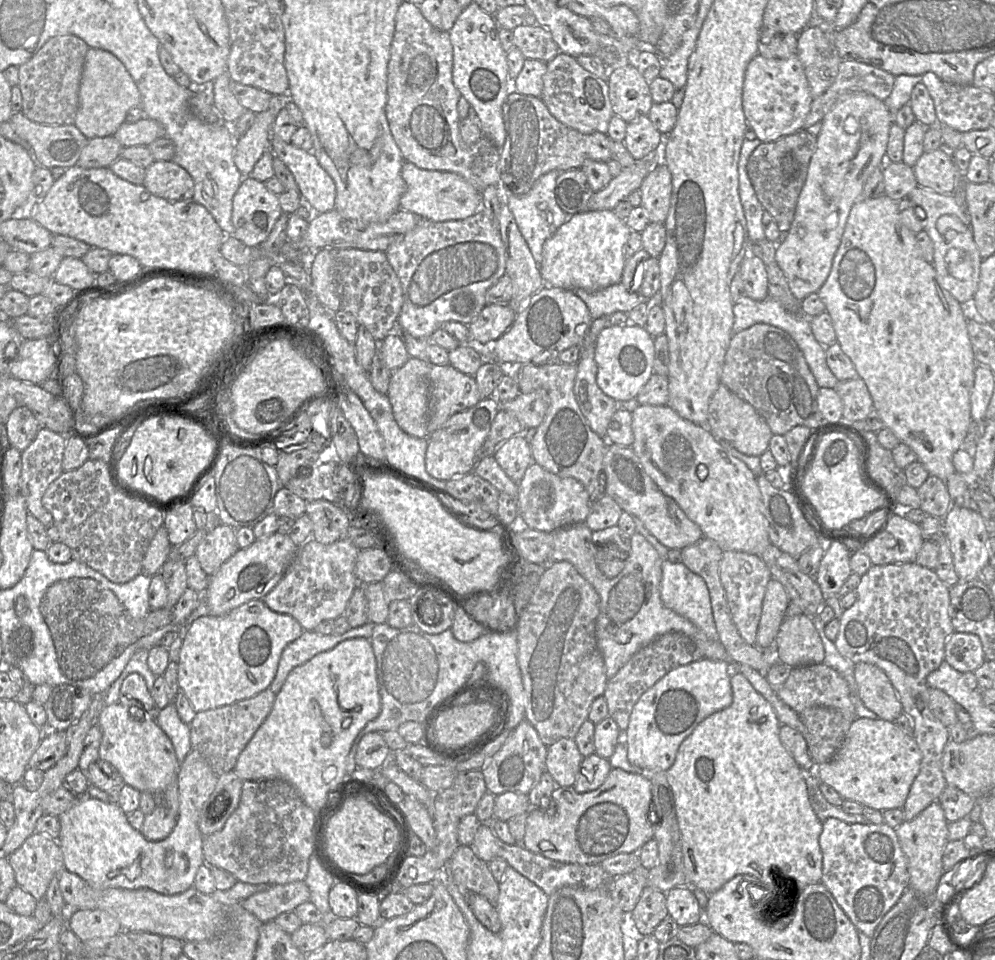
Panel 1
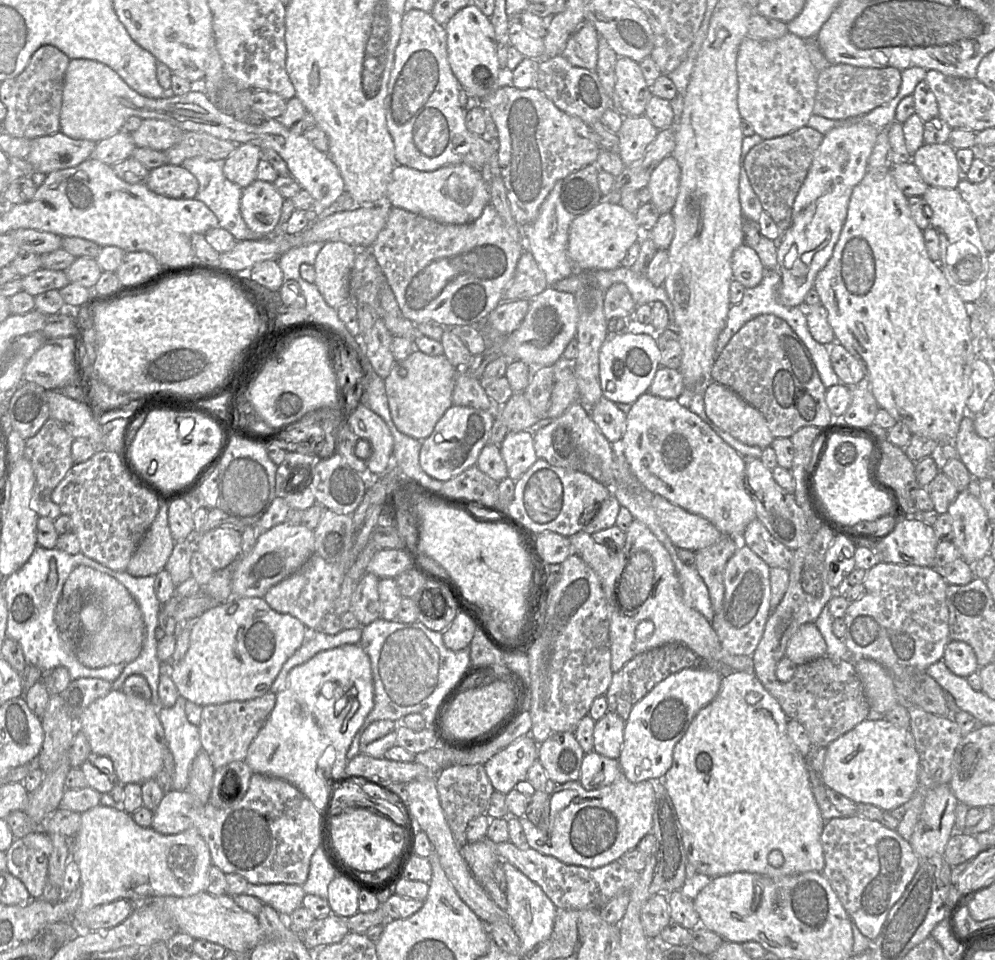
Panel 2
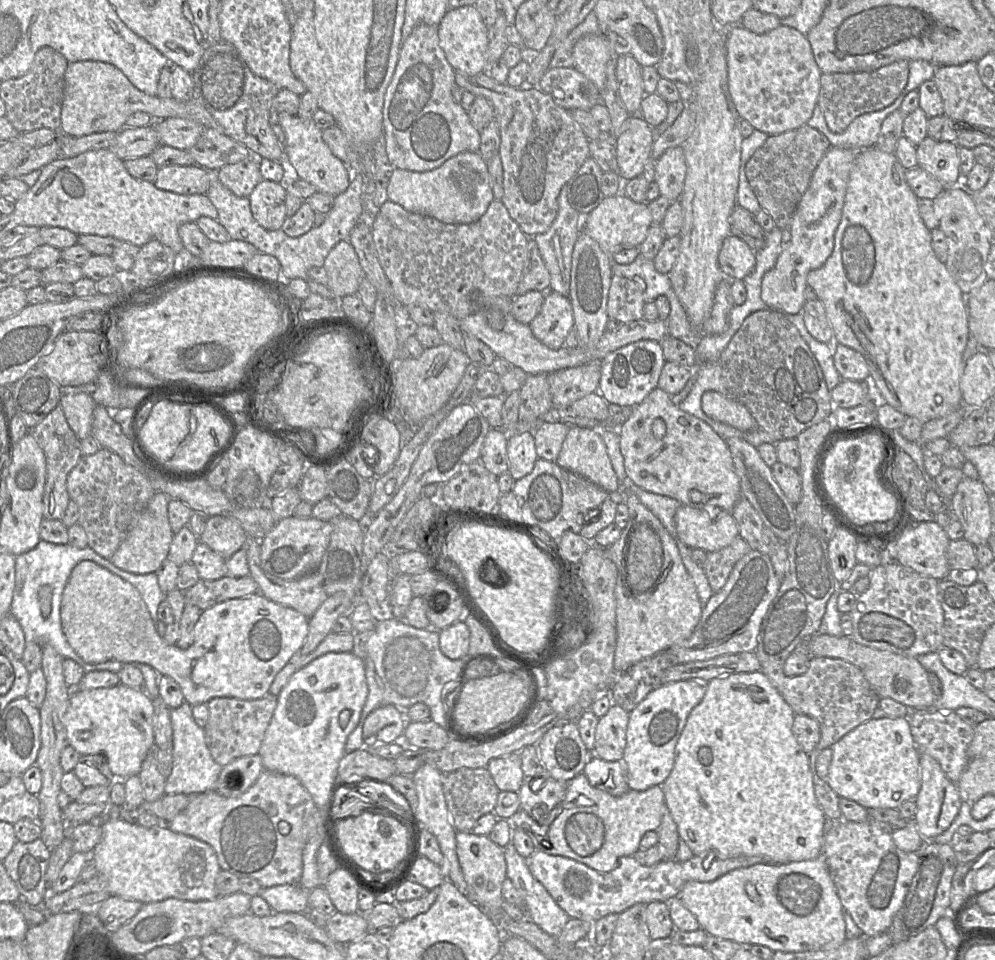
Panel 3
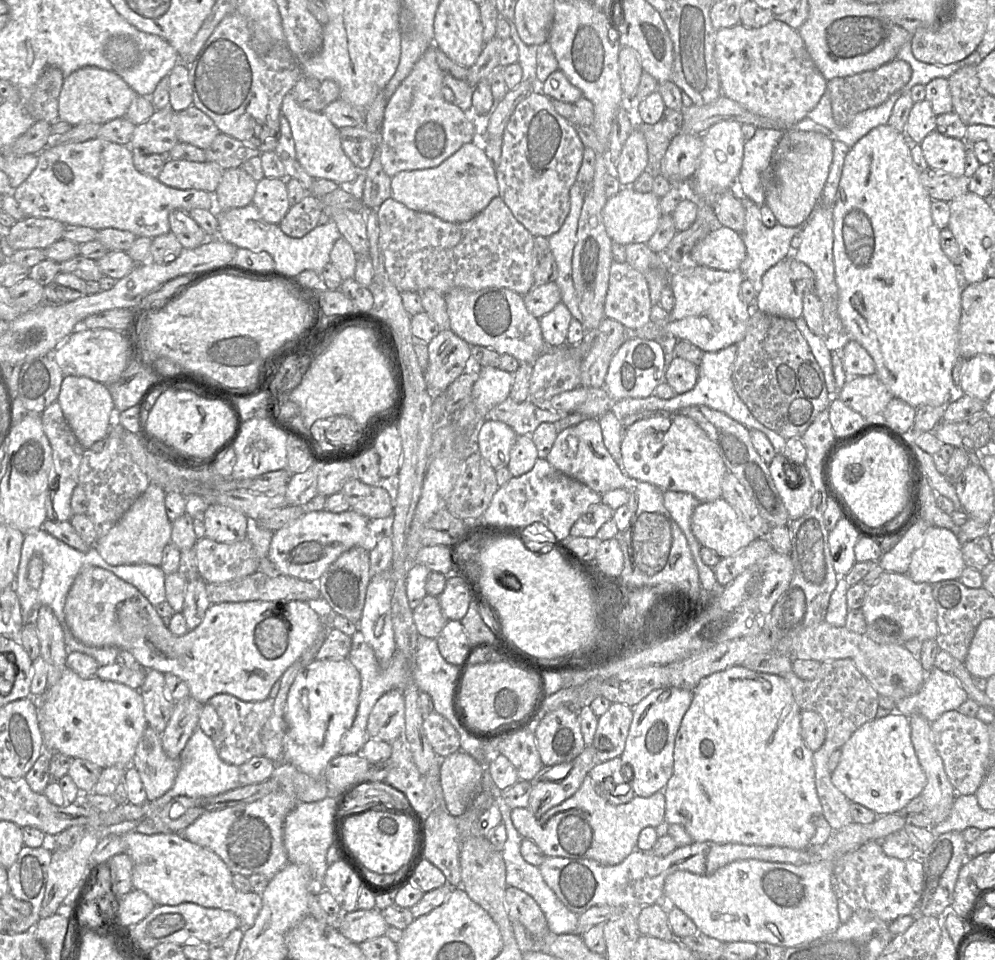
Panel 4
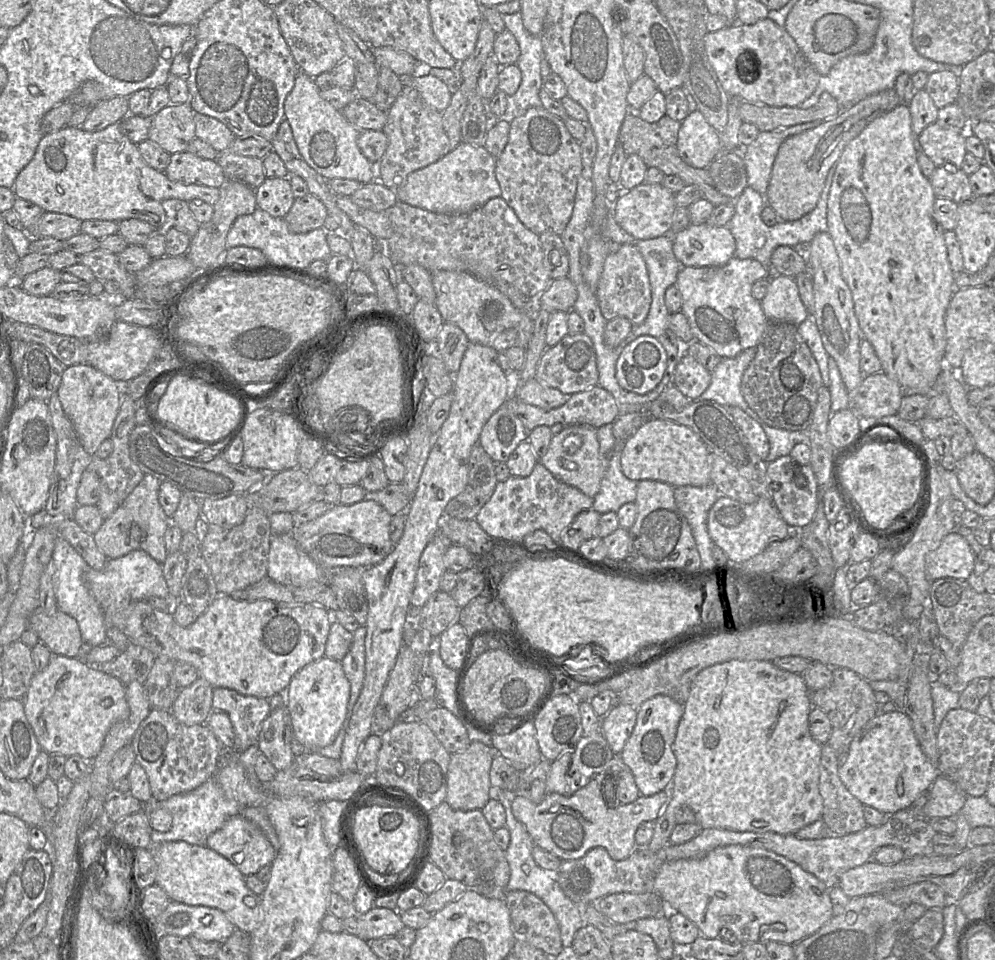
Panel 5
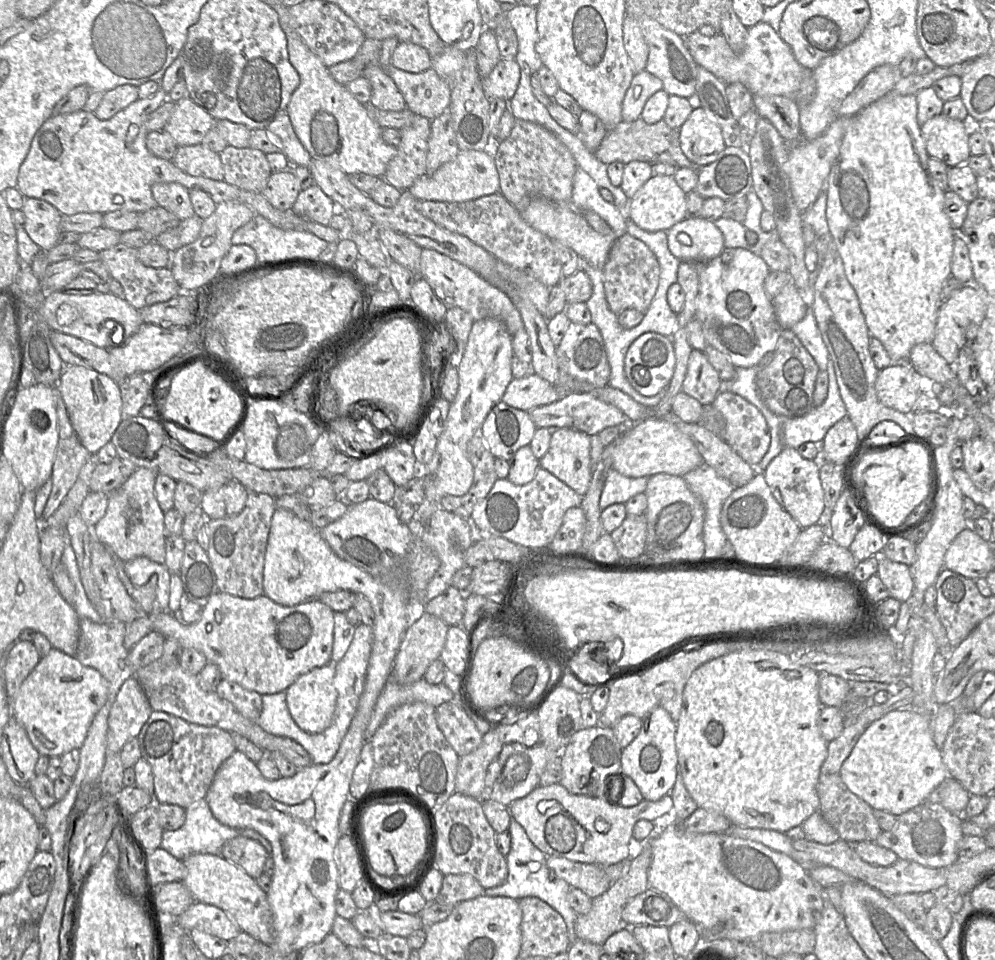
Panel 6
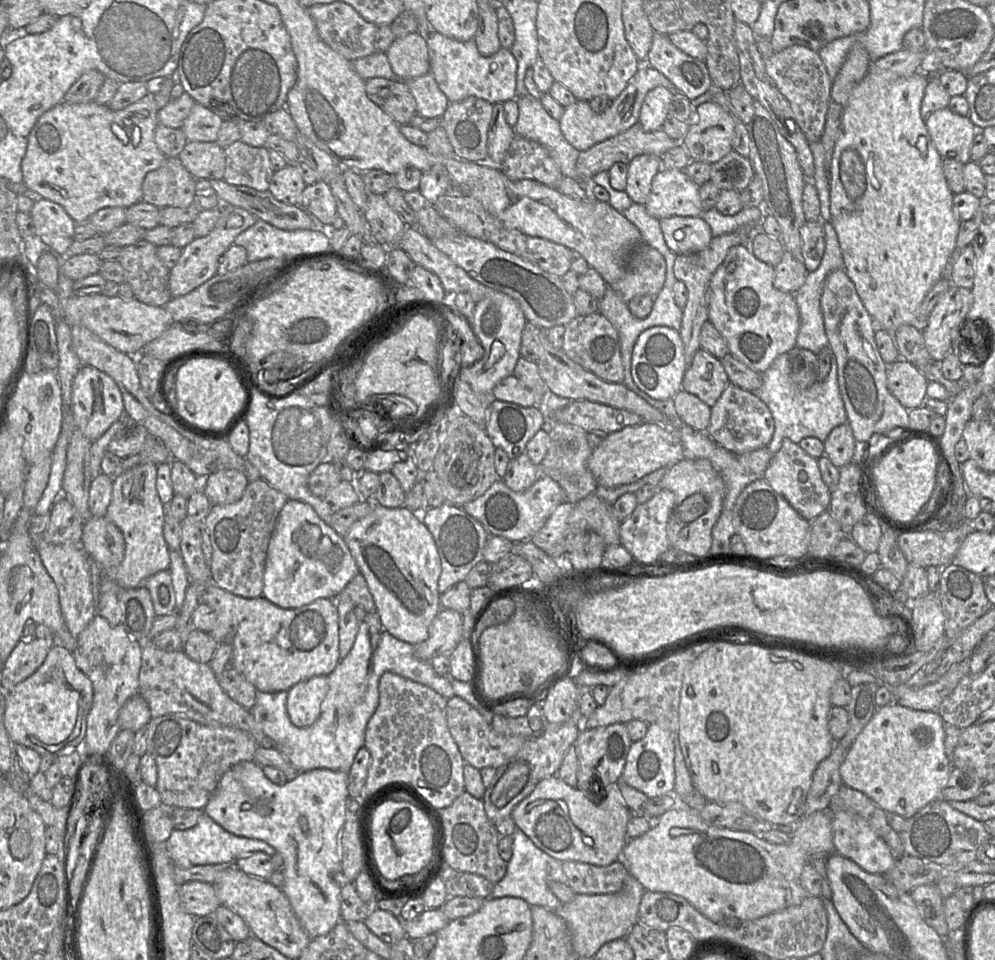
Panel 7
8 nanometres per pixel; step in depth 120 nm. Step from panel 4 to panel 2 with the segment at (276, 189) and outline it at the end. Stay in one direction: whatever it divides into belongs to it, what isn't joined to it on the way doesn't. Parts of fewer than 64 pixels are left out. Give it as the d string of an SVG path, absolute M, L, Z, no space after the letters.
M255 180L242 190L240 211L246 225L264 237L277 231L284 198L269 182Z

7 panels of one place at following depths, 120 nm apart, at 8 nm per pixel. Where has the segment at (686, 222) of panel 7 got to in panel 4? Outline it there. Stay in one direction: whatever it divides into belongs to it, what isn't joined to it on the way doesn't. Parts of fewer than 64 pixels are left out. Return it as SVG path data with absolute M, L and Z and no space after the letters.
M726 226L710 232L691 249L689 257L698 265L716 270L740 269L747 251L741 234Z

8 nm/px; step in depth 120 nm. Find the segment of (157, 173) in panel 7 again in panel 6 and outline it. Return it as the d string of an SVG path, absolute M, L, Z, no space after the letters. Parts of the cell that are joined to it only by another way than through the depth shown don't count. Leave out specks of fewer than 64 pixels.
M175 182L155 183L151 186L151 192L158 206L173 213L179 220L195 215L189 190L183 185Z

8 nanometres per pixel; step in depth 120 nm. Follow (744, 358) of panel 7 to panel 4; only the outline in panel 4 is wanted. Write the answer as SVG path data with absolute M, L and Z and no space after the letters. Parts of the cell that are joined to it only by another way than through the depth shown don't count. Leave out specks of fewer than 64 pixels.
M690 257L670 274L670 283L675 305L666 320L655 323L662 326L660 334L673 335L678 340L687 340L704 352L717 352L741 341L750 318L749 307L740 298L740 287L745 277L740 269L733 271L716 270L696 264Z

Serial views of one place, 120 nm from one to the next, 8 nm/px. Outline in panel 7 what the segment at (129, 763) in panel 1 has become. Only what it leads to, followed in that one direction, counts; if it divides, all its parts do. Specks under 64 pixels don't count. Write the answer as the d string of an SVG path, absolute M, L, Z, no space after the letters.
M55 644L32 675L5 693L4 725L12 742L32 748L41 755L59 757L74 749L82 749L92 702L91 680L78 668L73 653L62 645Z

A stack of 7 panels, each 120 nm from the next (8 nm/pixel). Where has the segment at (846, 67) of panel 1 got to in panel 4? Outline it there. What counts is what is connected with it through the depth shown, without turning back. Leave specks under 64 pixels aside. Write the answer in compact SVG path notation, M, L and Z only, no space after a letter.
M893 59L874 70L827 80L826 93L830 97L835 122L840 126L845 126L859 112L881 105L909 82L911 74L912 70L909 63Z

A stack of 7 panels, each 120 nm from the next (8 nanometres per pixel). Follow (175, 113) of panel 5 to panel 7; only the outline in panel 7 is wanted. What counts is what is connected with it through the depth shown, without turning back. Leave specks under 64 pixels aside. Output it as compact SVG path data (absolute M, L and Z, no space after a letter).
M195 103L181 129L188 142L215 142L222 123L214 112Z

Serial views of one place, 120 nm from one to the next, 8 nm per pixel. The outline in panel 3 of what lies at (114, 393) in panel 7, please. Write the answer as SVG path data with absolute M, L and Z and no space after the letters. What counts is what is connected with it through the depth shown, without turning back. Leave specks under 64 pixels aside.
M63 393L59 405L68 425L79 440L91 435L93 411L96 403L88 393Z

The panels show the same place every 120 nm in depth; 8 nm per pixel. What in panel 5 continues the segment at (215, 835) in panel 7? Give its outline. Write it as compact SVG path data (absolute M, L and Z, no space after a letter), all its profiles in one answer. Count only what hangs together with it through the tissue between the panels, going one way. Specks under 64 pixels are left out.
M215 775L189 792L175 794L162 801L152 801L150 804L145 805L144 809L148 811L151 807L166 809L172 815L172 825L167 832L159 832L152 829L150 835L152 844L185 841L192 845L206 846L206 841L210 834L221 828L230 817L241 815L261 829L276 853L280 848L276 831L265 809L263 807L244 806L226 798Z

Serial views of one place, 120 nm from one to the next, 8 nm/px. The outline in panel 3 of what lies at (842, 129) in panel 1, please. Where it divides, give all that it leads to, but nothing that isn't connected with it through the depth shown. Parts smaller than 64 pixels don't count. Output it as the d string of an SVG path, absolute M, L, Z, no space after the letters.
M830 146L815 168L807 190L801 197L792 216L790 224L791 240L783 243L783 250L775 266L767 271L762 279L761 298L769 309L784 314L798 314L806 302L804 291L807 287L807 274L820 268L834 249L834 235L841 221L842 208L846 194L847 183L857 151L837 146Z

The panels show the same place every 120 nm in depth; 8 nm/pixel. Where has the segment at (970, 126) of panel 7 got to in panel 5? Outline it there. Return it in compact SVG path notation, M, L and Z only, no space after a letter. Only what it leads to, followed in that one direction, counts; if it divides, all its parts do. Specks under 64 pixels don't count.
M938 122L927 126L917 137L919 150L923 151L936 165L962 169L966 149L966 132Z

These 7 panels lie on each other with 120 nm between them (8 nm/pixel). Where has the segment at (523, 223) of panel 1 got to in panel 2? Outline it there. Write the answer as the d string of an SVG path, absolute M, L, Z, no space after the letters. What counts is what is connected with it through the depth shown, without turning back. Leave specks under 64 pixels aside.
M558 181L540 206L537 218L532 223L521 226L525 248L531 252L544 272L548 286L569 277L574 272L567 247L569 227L576 216L563 206L560 197L561 189L562 181Z

